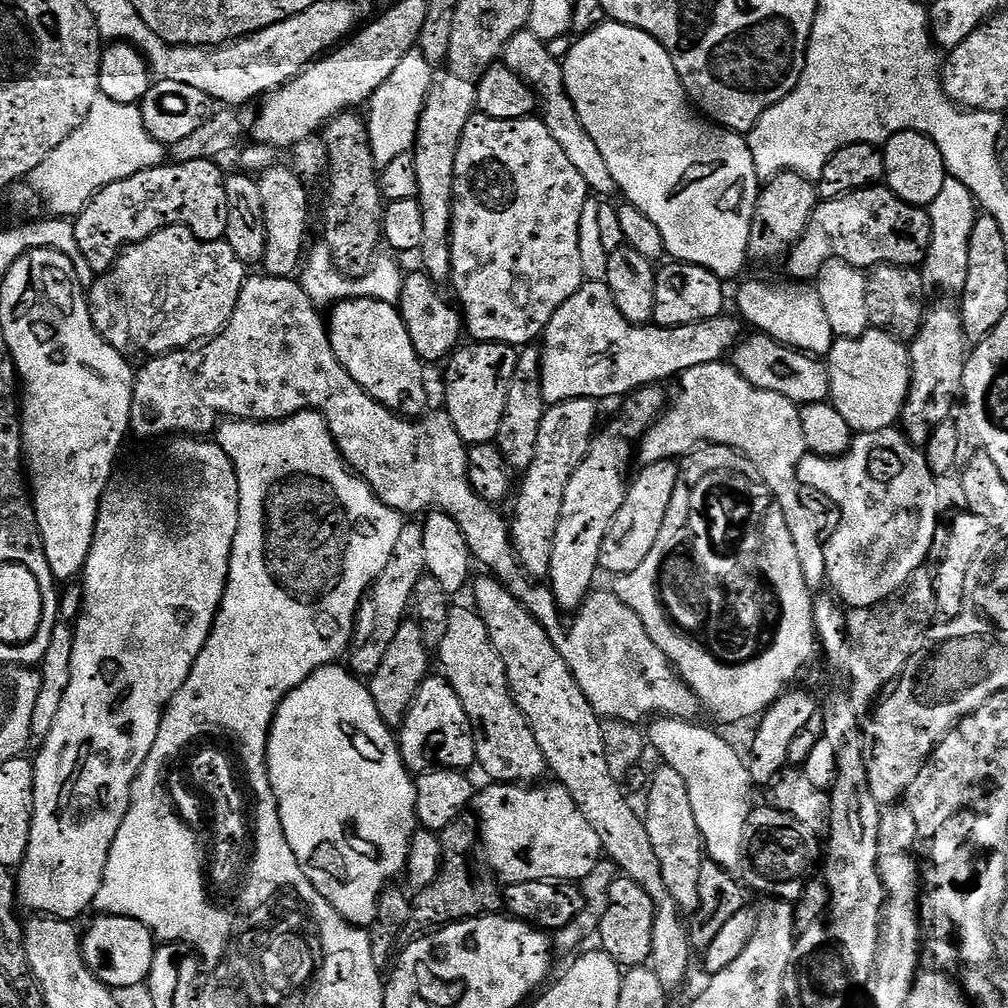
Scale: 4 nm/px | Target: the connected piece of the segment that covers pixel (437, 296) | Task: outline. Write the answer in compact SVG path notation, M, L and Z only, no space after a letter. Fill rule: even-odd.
M409 271L402 282L402 294L398 305L402 322L406 322L406 331L410 333L410 342L414 342L418 358L428 366L438 363L439 360L447 361L461 343L460 332L462 336L465 331L459 307L451 299L448 301L440 292L443 292L441 285L434 283L425 272Z

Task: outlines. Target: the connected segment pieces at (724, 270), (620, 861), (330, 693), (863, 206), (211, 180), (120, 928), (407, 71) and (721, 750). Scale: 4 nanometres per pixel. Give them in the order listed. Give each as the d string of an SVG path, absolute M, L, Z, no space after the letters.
M605 22L602 26L595 28L593 32L579 37L575 42L577 44L569 50L568 57L563 57L562 60L564 85L574 102L574 110L578 110L578 118L582 122L582 126L586 126L586 134L590 134L590 138L594 138L594 143L598 146L598 151L601 152L610 174L614 174L614 182L619 195L621 197L624 195L623 199L627 203L638 206L638 210L642 210L642 214L646 214L646 218L650 218L650 222L654 222L654 226L658 226L658 231L662 234L664 251L672 260L697 264L719 276L721 280L731 281L731 276L738 275L743 270L744 264L749 263L750 222L756 209L756 197L762 187L754 170L754 158L748 149L747 139L741 133L729 132L727 128L712 123L697 111L692 101L688 99L688 93L684 91L682 82L678 78L678 70L674 70L674 62L670 58L670 54L666 54L663 46L650 34L625 24Z
M483 575L477 578L476 585L475 580L471 585L472 596L476 599L474 607L482 622L486 622L490 642L506 666L506 678L514 702L518 710L522 710L542 750L548 772L556 775L553 777L568 791L570 798L574 798L578 810L586 814L586 822L594 826L603 855L623 875L641 884L649 895L656 913L648 964L652 972L658 974L658 982L662 982L664 988L675 990L687 978L688 963L692 960L694 948L690 943L689 929L684 920L680 921L681 913L662 882L658 858L650 846L650 834L646 834L641 813L632 809L625 789L618 783L617 776L610 774L610 766L606 766L601 717L597 716L590 702L586 702L586 694L582 694L574 674L570 674L570 666L566 666L566 658L562 658L547 630L495 576Z
M339 663L328 664L325 668L314 670L308 678L299 684L276 708L276 717L272 720L272 728L268 731L268 781L274 790L274 798L278 806L278 814L282 818L282 830L286 834L286 842L306 878L342 914L342 918L350 924L367 926L372 923L376 899L385 888L393 883L396 875L403 873L408 858L408 846L412 842L412 835L418 830L416 818L416 782L404 766L400 756L400 745L393 729L378 714L378 706L374 706L372 691L361 677L353 674L347 667L340 668Z
M886 186L859 188L817 203L803 234L787 249L787 275L801 282L815 281L828 260L841 260L861 270L871 270L877 264L916 266L928 240L930 218L921 205L898 198Z
M199 160L185 164L165 162L157 167L142 170L132 177L123 178L122 181L110 182L110 186L103 188L74 220L74 238L78 242L78 250L82 250L84 264L92 267L93 273L106 272L129 244L142 242L158 230L175 224L188 228L200 240L224 240L228 203L224 185L226 172L223 172L220 166L214 160Z
M100 914L95 918L97 920L88 929L83 929L82 932L86 966L90 966L90 970L94 975L110 989L121 990L120 988L136 988L139 984L141 987L148 979L150 966L154 966L154 954L158 947L156 937L152 935L152 931L145 927L144 924L134 918L109 916L107 914Z
M413 50L406 54L406 58L402 58L402 62L398 62L394 74L390 74L390 78L386 78L382 86L378 86L370 101L372 113L367 113L366 116L368 137L372 140L372 153L377 169L386 167L392 159L398 158L398 154L413 151L420 115L433 83L434 65L426 62L419 50Z
M662 716L656 719L653 719L651 723L647 725L646 728L646 740L652 743L652 748L657 752L661 757L659 758L663 763L669 764L671 768L674 770L678 770L678 774L682 774L682 782L686 782L686 791L690 793L690 806L693 807L694 818L696 824L698 824L698 830L700 834L700 839L702 846L709 858L711 863L717 864L723 868L734 868L739 865L740 854L741 854L741 840L742 840L742 832L745 830L745 824L748 821L748 816L752 809L752 802L750 802L750 790L753 791L754 785L752 783L752 779L750 778L750 774L748 773L748 766L743 755L740 756L736 753L736 748L731 744L728 740L723 740L722 737L719 736L718 733L715 732L712 728L703 728L700 725L700 722L693 722L690 720L677 720L675 716Z

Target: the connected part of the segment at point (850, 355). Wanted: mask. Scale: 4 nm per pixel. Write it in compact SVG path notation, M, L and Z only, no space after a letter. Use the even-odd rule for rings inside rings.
M869 330L860 336L846 336L833 343L826 357L828 370L828 395L830 403L846 418L853 433L877 432L891 428L900 419L900 410L908 396L908 382L912 369L908 365L908 349L897 337Z

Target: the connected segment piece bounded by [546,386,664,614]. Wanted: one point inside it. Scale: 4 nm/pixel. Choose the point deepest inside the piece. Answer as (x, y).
(596, 490)

